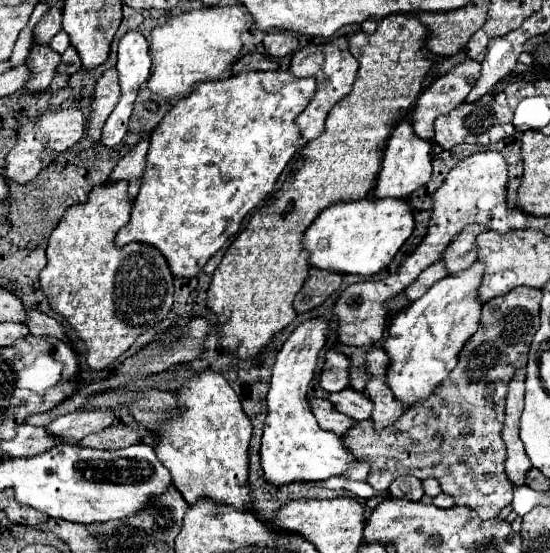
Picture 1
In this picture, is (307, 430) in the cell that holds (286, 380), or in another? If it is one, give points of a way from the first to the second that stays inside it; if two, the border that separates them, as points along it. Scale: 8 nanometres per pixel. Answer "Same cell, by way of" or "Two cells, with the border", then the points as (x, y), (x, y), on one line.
Same cell, by way of (295, 405)

